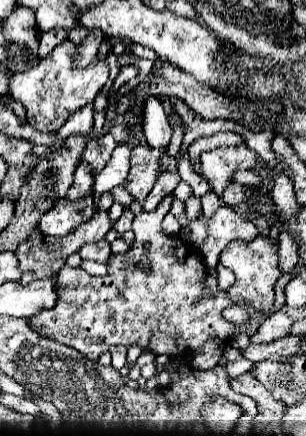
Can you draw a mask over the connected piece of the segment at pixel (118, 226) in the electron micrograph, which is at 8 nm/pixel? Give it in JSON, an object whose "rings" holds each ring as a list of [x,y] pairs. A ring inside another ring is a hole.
{"rings":[[[128,206],[125,207],[124,212],[121,217],[118,219],[118,222],[114,224],[114,230],[118,232],[118,236],[122,236],[124,232],[128,232],[128,230],[132,229],[132,221],[134,219],[134,215]]]}

